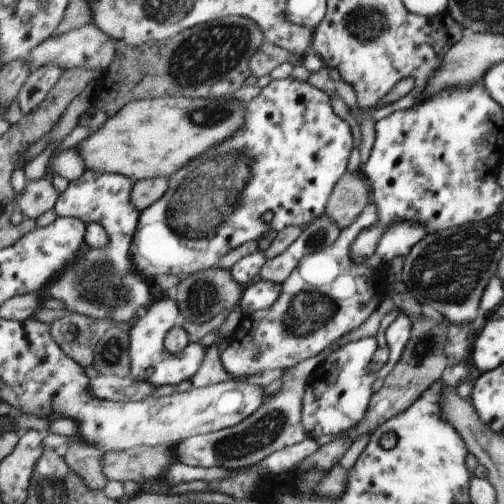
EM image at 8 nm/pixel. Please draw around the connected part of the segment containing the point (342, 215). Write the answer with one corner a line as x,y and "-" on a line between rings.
346,171
336,182
325,206
325,214
340,229
349,227
372,202
371,186
361,173

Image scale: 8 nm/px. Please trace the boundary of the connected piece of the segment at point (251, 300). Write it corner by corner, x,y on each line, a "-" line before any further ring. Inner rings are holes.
258,280
247,285
242,297
240,310
244,314
253,316
256,312
267,309
278,300
282,284
270,280

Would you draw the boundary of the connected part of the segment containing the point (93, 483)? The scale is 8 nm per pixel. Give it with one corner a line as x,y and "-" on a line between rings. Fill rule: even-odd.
76,440
76,442
64,446
63,451
66,453
64,458
66,458
68,466
84,480
84,484
90,490
103,490
108,480
102,472
104,452
101,449

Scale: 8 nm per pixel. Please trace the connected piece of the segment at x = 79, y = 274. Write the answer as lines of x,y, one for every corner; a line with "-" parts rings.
85,168
85,174
76,181
70,182
68,187
57,198
54,212
57,216
78,218
87,224
100,224
108,232
108,244
100,250
84,248
72,262
66,264
66,268
58,275
56,280
52,280
49,291
54,300
60,300
66,304
66,308
72,313
84,314
90,318
106,318
112,320
114,325
129,326
136,318
144,316
144,308
150,306
152,302
152,292
150,286
144,282
144,278
134,270
132,261
132,246
135,244
137,228
141,220
141,212
133,204
133,184
135,182
126,178
122,174
114,172
96,172

